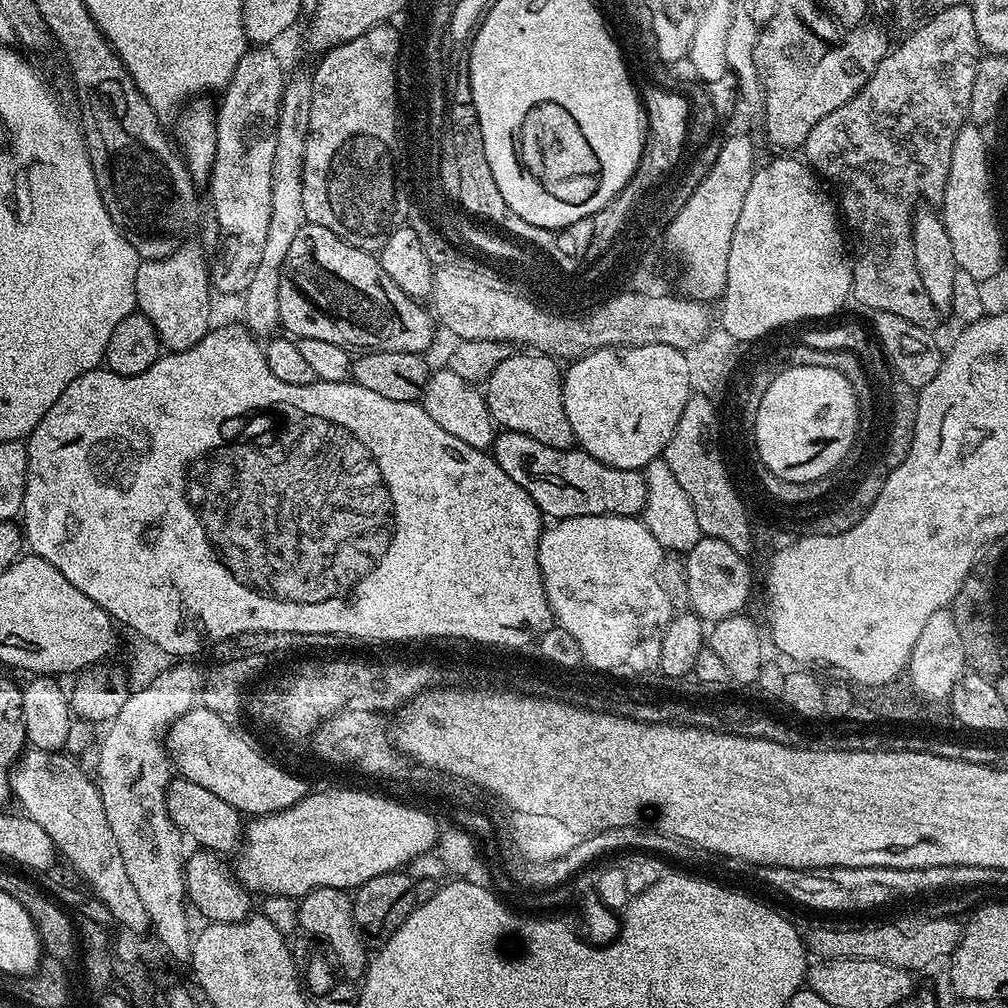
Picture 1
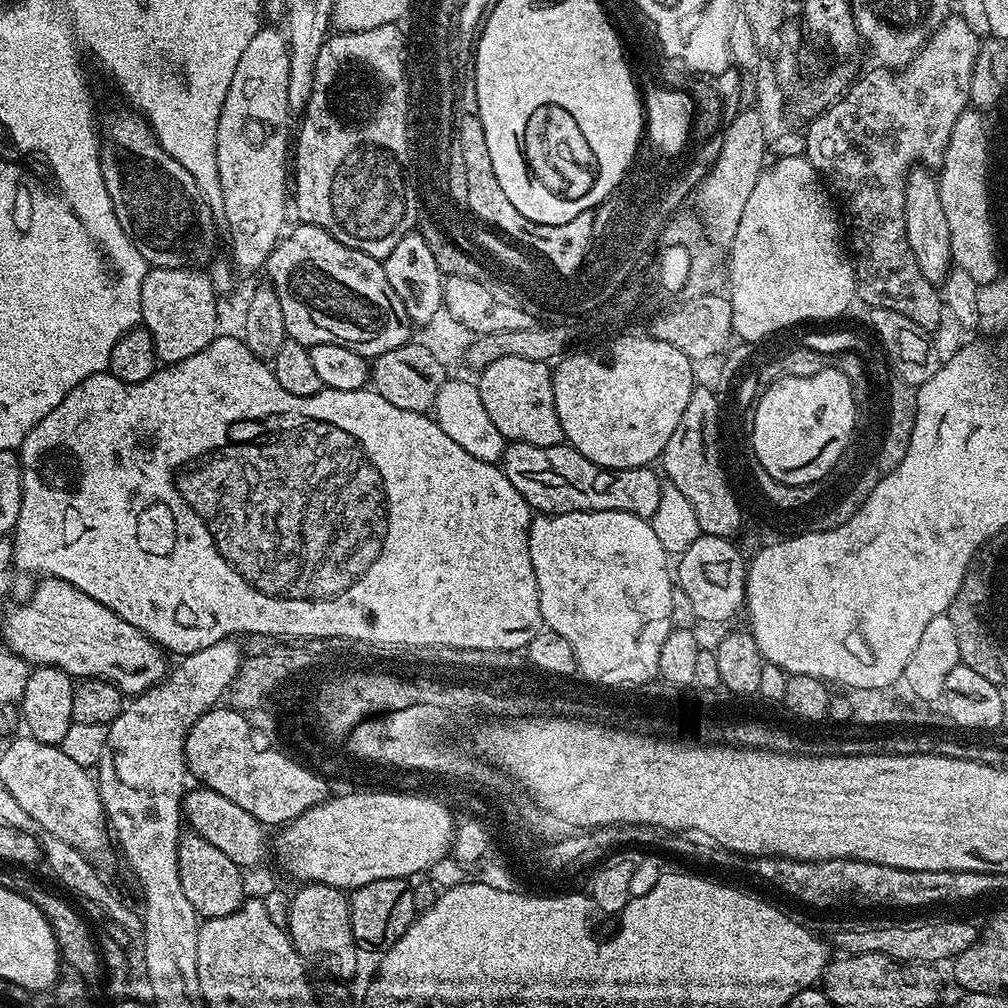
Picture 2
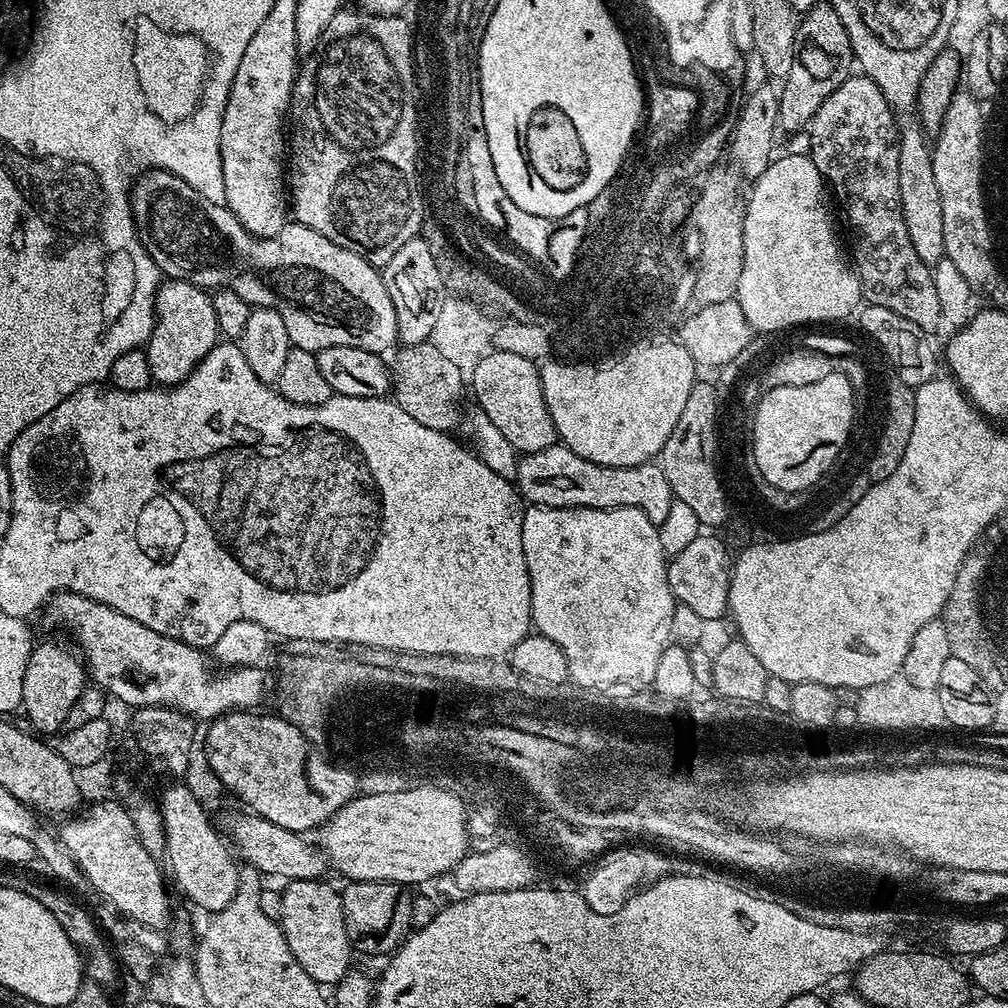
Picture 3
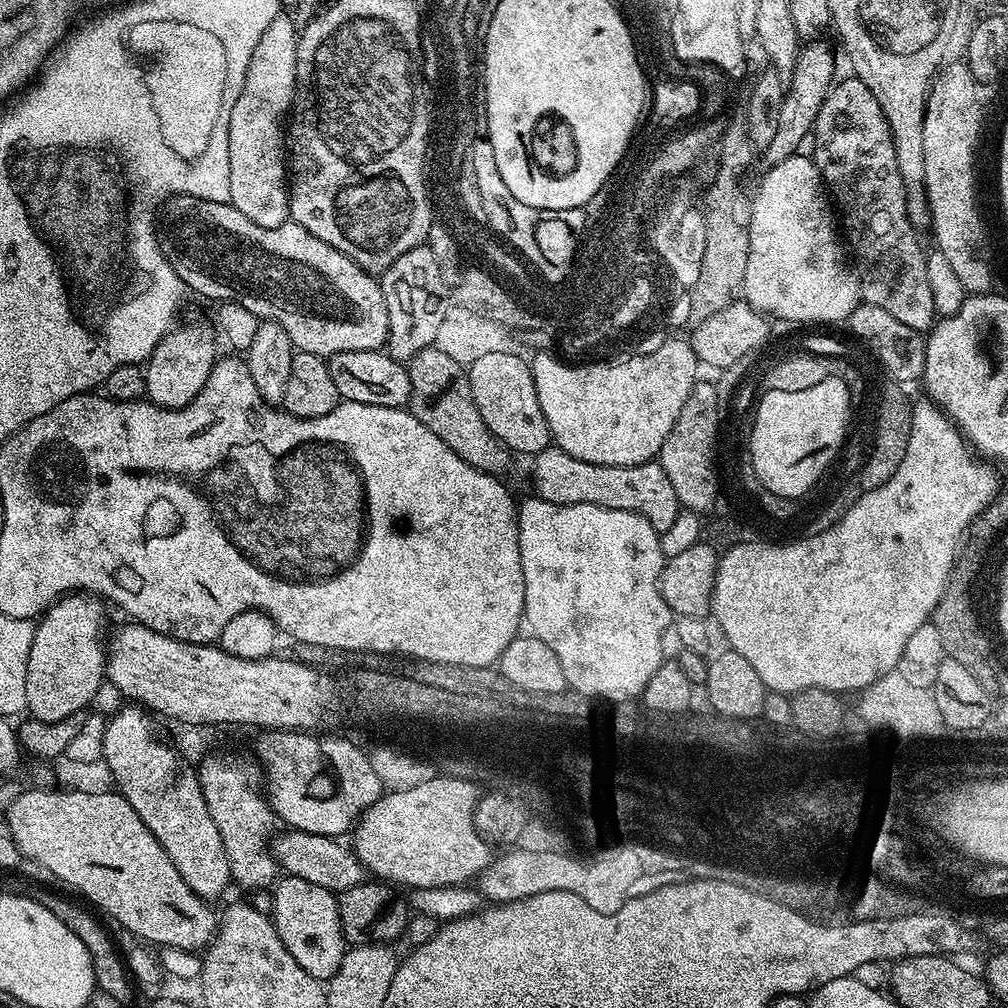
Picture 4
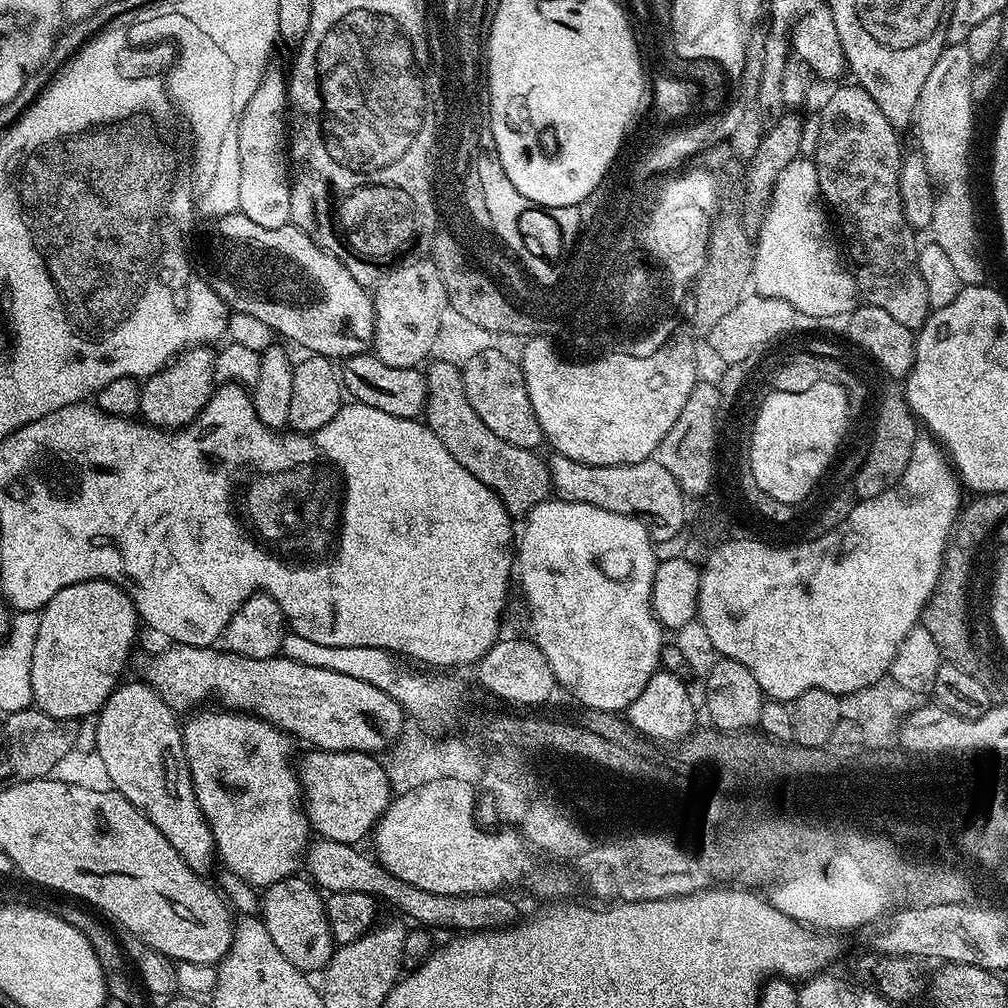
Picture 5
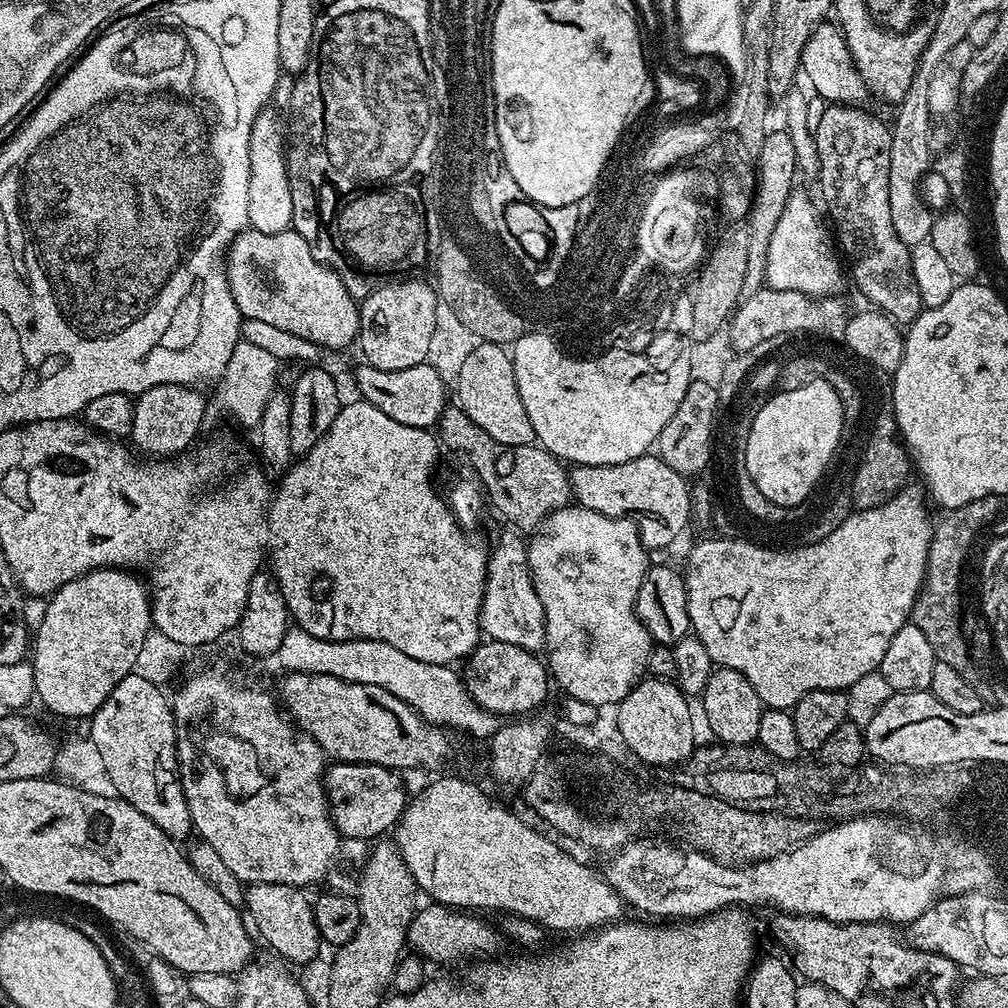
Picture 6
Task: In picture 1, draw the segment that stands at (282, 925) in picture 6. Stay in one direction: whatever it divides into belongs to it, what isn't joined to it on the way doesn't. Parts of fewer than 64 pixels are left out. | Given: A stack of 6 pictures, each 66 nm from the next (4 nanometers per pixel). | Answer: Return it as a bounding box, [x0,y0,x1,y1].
[299,888,370,981]

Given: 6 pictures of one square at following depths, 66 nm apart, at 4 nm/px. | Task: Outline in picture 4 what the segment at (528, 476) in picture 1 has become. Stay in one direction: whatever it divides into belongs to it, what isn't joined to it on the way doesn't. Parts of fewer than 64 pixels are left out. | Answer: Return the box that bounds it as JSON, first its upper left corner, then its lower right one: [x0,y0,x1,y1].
[532,446,682,532]

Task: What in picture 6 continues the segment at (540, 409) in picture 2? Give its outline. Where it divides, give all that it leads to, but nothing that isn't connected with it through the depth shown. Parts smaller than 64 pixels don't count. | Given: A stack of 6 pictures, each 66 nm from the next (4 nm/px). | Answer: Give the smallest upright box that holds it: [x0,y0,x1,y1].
[454,343,536,446]

